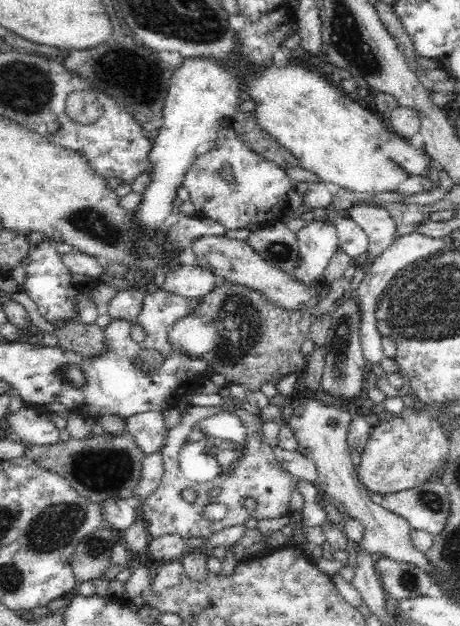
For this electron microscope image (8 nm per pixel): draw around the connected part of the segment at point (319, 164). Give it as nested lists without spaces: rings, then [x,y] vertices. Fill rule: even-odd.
[[[269,64],[261,68],[260,72],[247,72],[247,79],[241,89],[243,97],[255,101],[255,114],[257,123],[275,141],[278,141],[289,153],[292,153],[300,167],[312,171],[322,182],[337,183],[339,187],[349,191],[367,191],[367,193],[397,193],[397,187],[407,179],[407,172],[421,175],[427,181],[426,173],[429,171],[429,156],[421,148],[414,148],[408,139],[401,138],[398,134],[389,132],[373,113],[359,105],[352,98],[334,87],[328,80],[316,72],[307,70],[295,64],[284,67]]]

